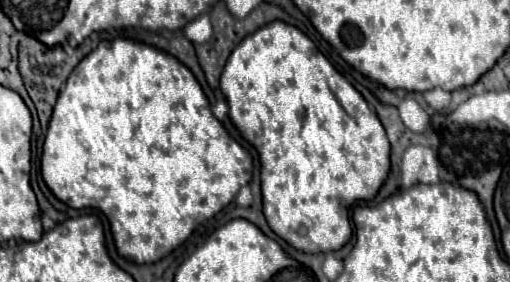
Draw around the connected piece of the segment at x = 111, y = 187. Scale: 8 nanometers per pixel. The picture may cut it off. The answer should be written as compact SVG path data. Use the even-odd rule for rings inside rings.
M114 39L114 41L102 41L90 55L86 55L78 67L72 71L72 75L66 81L66 87L62 89L62 93L58 95L58 103L54 105L54 113L48 125L48 133L44 139L44 147L42 147L42 159L40 159L40 173L44 183L48 185L48 189L54 193L56 199L60 199L62 203L66 203L68 207L74 209L96 209L102 211L110 223L110 231L114 237L114 245L116 251L136 263L136 265L144 265L144 263L156 263L162 257L170 255L176 247L180 247L190 233L206 219L212 219L218 211L222 211L240 191L240 187L248 185L252 179L252 159L246 153L246 149L234 141L226 129L222 127L222 123L212 115L210 111L210 103L202 91L202 87L198 85L198 81L194 79L194 75L172 55L162 53L154 47L148 47L144 43L136 43L136 41L126 41L126 39Z

